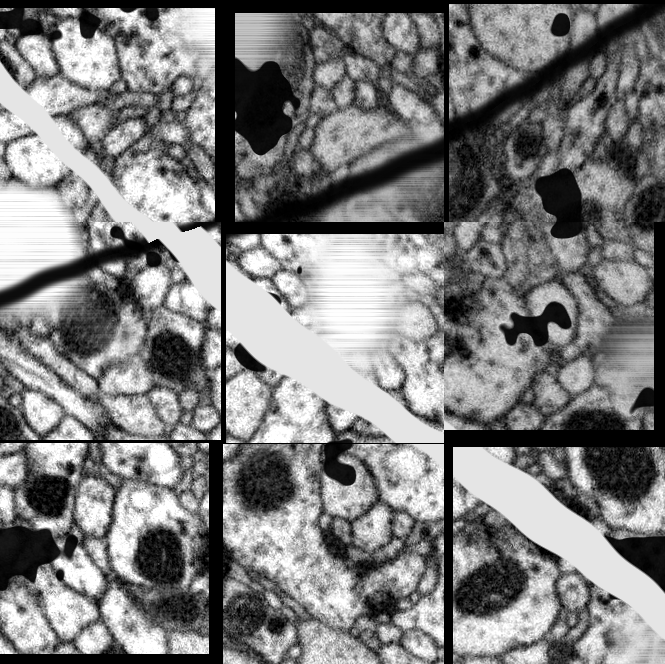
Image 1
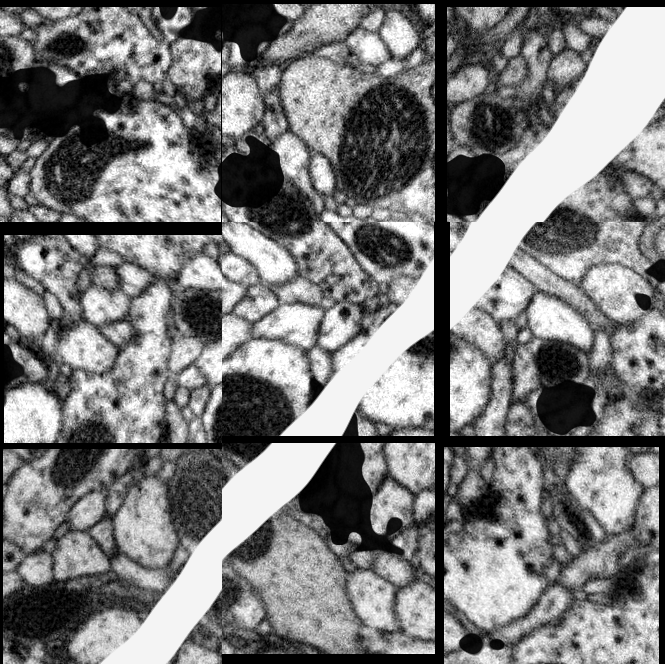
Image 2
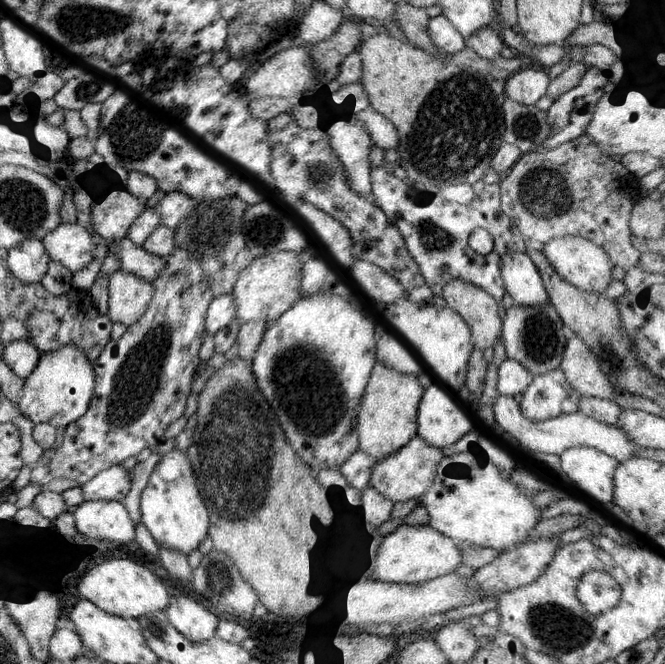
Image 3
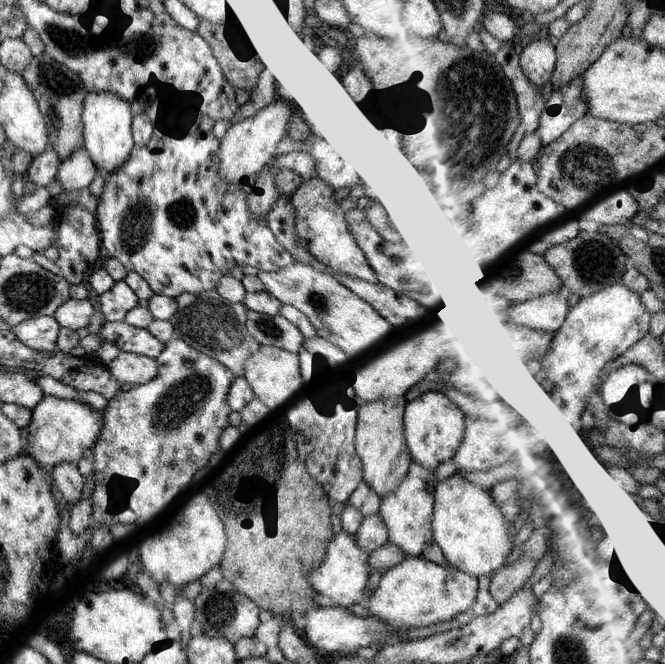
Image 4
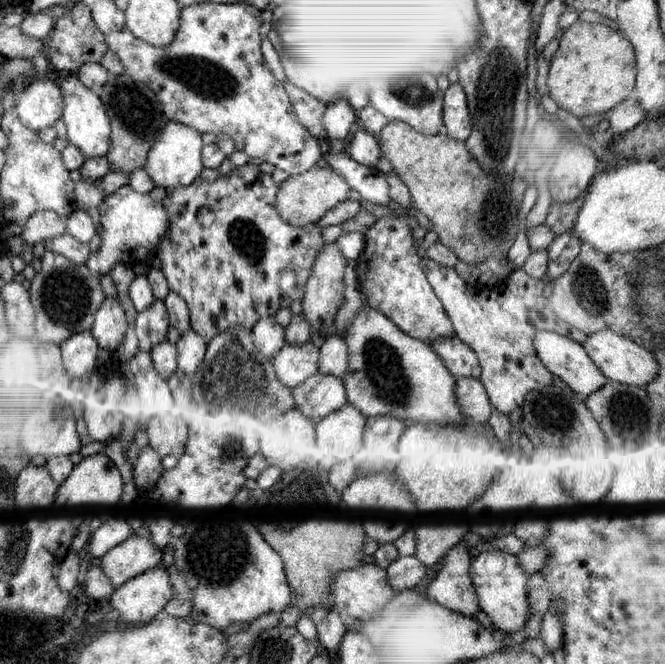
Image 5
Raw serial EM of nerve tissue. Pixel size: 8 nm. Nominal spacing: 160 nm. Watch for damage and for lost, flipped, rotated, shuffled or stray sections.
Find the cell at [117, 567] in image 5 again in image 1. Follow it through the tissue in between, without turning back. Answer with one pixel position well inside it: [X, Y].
[94, 507]

